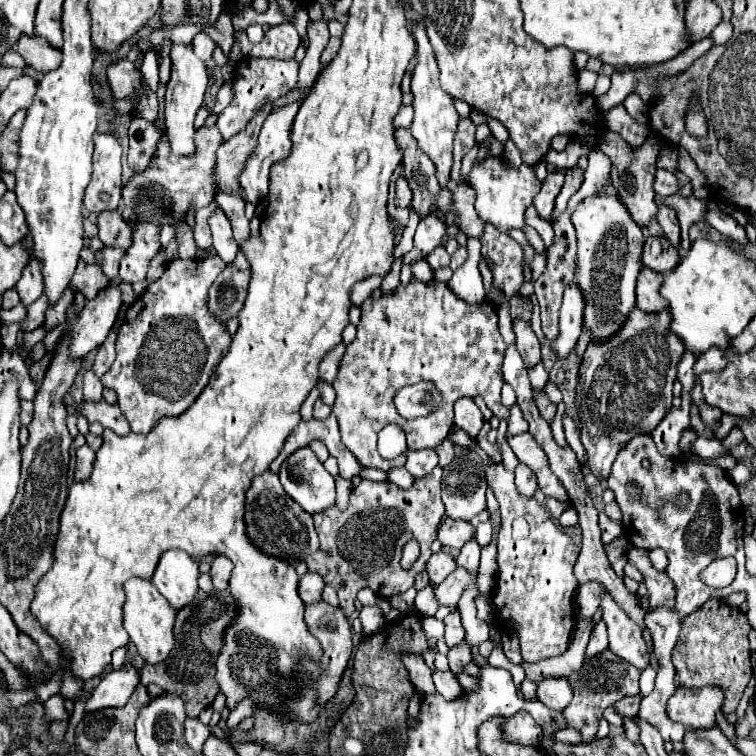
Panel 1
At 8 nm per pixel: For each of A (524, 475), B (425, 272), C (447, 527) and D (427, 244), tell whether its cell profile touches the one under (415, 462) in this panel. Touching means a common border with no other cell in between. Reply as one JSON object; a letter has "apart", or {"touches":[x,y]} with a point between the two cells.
{"A":"apart","B":"apart","C":"apart","D":"apart"}

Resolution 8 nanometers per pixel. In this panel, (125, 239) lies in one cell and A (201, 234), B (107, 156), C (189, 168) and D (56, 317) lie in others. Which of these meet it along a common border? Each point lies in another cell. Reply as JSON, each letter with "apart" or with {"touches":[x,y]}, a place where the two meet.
{"A":"apart","B":{"touches":[107,210]},"C":{"touches":[124,219]},"D":"apart"}

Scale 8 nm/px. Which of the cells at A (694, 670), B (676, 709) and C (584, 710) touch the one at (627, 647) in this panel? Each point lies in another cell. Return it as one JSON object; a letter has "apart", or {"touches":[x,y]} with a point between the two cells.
{"A":"apart","B":"apart","C":{"touches":[624,659]}}

